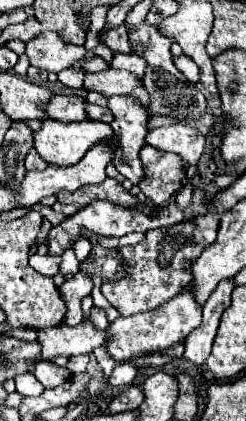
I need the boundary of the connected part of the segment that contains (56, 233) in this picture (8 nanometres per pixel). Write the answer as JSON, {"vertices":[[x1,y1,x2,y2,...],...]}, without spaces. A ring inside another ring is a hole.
{"vertices":[[194,189,194,195,192,195,192,201,186,209,180,209,176,205,176,201,170,201,168,205,164,205,160,211,156,213,144,213,142,209,126,209,122,205,116,205,116,203,110,203,110,201,92,201,90,205,86,205,84,209,80,209,76,215,68,217,64,223,60,223,58,227,52,229,52,235,50,235,50,247,48,247,48,255,62,255,68,247,74,245,74,241,80,237,80,231,82,229,90,229,98,235,104,235,104,237,122,237,126,233,146,233,150,229,158,229,158,227,170,227,174,223,182,223,186,219,192,219,196,215,206,215,210,211,210,199,206,197,206,191,204,189],[62,233,66,235,66,241,62,241]]}

